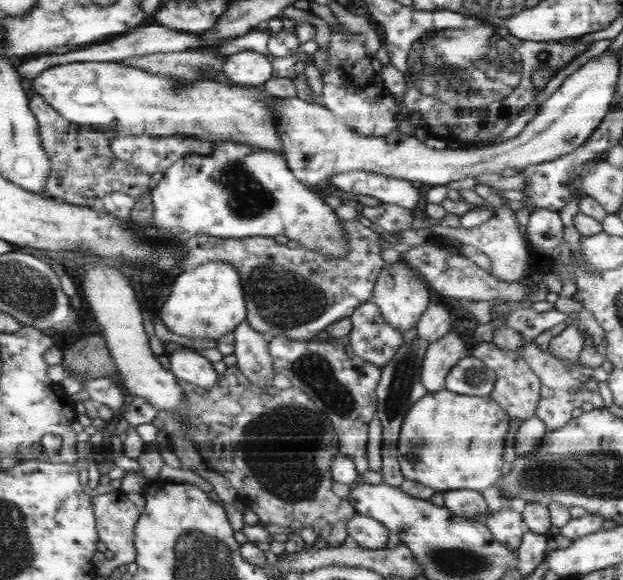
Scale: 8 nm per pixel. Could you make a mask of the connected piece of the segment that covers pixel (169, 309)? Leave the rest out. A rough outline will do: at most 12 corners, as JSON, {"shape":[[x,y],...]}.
{"shape":[[235,267],[182,270],[159,303],[176,335],[232,334],[247,316]]}

